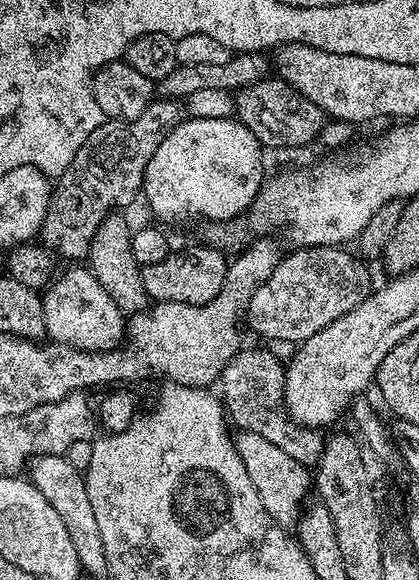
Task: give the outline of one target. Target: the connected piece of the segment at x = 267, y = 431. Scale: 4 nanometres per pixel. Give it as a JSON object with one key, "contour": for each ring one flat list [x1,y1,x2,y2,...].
{"contour":[[241,350,232,357,232,361,225,366,224,372,219,378,219,387,224,387,222,403,231,423,237,429,262,434,262,438,266,438,266,442,274,442,274,446,286,450,286,454,290,454,290,458,294,458,302,465,312,466,320,459,325,437,317,429,297,424,291,416,286,414,284,407,285,373,285,365,272,351,247,352,247,350]]}

